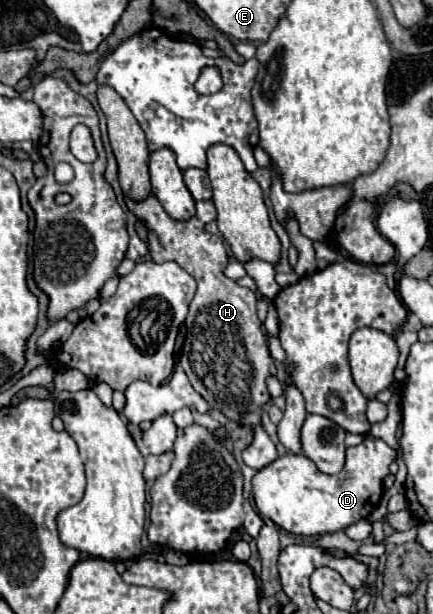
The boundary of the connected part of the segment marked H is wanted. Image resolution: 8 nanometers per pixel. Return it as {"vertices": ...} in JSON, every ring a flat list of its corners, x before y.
{"vertices":[[125,195,125,205,137,219,145,223,149,231,147,249,151,259,157,263,177,261,197,281,197,293,189,303,189,315,185,321,187,335,179,365,187,373,193,389,213,409,221,411,229,421,239,421,241,425,251,427,253,439,249,447,243,449,243,461,255,471,269,465,277,459,277,447,263,429,261,415,265,403,271,399,267,377,275,377,277,367,261,331,261,321,257,319,255,293,251,289,239,287,233,279,223,275,223,269,229,263,225,247,219,237,205,231,205,223,213,221,217,215,213,203,199,201,195,215,187,221,169,217,155,195,149,195,143,201,135,201]]}

